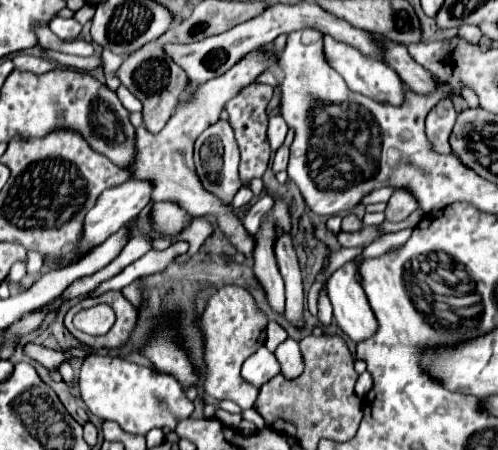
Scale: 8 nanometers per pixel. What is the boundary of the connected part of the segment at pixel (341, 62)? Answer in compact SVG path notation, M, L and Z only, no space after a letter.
M324 36L324 56L326 56L326 62L330 64L330 68L334 68L346 80L350 90L360 92L360 94L364 94L372 100L378 100L378 102L402 104L402 90L406 88L404 82L400 80L400 76L390 66L380 62L378 58L366 56L360 50L356 50L354 46L338 42L332 36Z

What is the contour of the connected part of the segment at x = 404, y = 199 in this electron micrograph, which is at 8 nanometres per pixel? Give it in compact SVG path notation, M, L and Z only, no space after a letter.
M394 192L386 206L386 218L390 222L400 222L408 218L418 208L418 202L408 192Z

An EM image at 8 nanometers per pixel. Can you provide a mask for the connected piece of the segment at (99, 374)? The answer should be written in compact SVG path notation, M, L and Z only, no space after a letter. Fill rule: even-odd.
M92 354L80 366L80 390L84 404L102 420L114 420L128 434L146 434L152 428L176 428L176 422L194 412L180 384L172 376L156 374L152 368L132 364L124 358ZM168 402L168 404L166 404Z

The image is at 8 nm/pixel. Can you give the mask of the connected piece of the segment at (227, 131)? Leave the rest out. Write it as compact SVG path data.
M218 120L214 126L206 128L206 132L202 132L194 144L196 174L198 174L204 190L214 194L222 204L228 204L228 206L232 206L236 192L242 188L242 180L238 176L238 160L240 160L240 152L238 152L238 144L234 140L232 126L224 120Z

